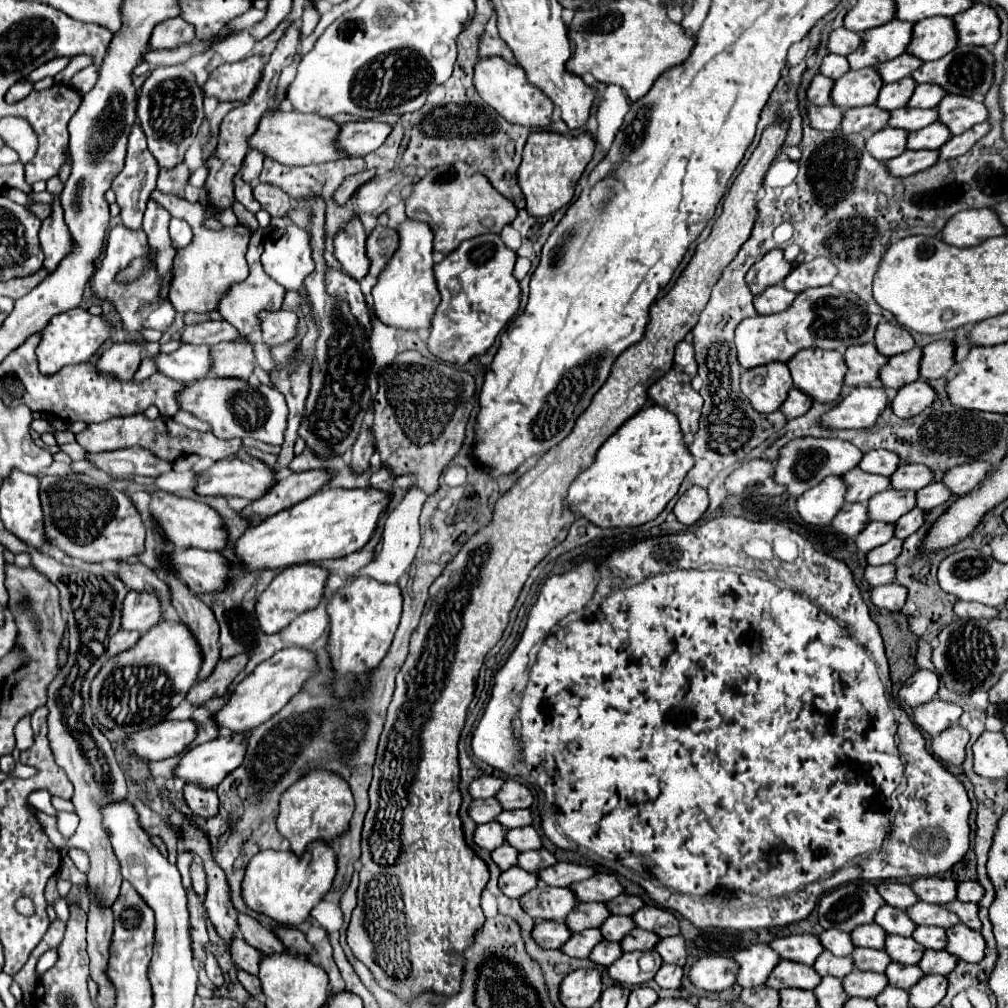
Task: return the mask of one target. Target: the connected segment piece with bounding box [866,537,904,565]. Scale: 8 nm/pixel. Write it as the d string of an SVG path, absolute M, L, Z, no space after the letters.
M892 537L886 545L880 545L880 547L876 547L874 551L870 551L870 553L866 555L868 563L870 563L870 565L886 565L886 563L892 563L892 561L900 555L902 543L904 543L902 539Z

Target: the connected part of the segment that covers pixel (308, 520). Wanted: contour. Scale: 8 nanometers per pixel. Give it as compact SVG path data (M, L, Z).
M324 487L318 493L314 493L312 497L264 519L262 523L250 525L248 531L244 531L244 535L240 535L238 541L234 543L234 553L242 561L242 569L246 573L264 571L264 569L284 569L284 567L298 565L298 563L316 563L322 559L346 557L358 549L362 549L364 543L368 543L370 535L376 529L376 521L386 505L388 505L388 495L384 491L378 491L372 487L366 487L366 489L330 489L330 487Z

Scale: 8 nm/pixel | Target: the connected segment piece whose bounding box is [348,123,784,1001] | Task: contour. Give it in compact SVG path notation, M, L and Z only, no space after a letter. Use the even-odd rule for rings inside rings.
M772 123L772 125L768 125L768 127L764 129L764 133L762 133L760 145L756 147L756 151L752 153L752 157L750 157L748 163L744 165L742 173L738 173L738 177L734 179L734 183L732 183L732 187L730 187L730 193L726 195L726 201L724 201L724 211L722 211L722 215L716 219L716 223L714 223L714 227L712 227L712 233L708 235L708 239L706 239L704 243L698 245L698 249L696 249L692 261L690 261L688 267L682 271L682 275L678 277L678 281L674 283L674 287L668 291L668 295L660 297L660 299L654 301L654 305L650 307L650 323L648 323L648 329L646 329L644 337L642 337L638 343L634 343L632 347L628 347L628 349L620 355L620 359L616 359L616 363L614 363L614 367L612 367L612 371L610 371L610 377L606 379L604 387L594 395L594 399L592 399L590 407L584 411L584 415L580 415L580 419L576 421L576 427L572 429L572 433L568 435L568 439L564 439L564 443L560 443L560 447L552 447L552 451L548 451L544 457L540 457L538 463L536 463L534 467L530 467L524 475L520 475L520 479L512 485L512 489L508 489L508 491L496 501L496 507L494 507L494 513L492 513L492 521L490 521L488 525L480 527L480 531L478 531L476 535L472 535L472 539L468 539L468 543L462 545L460 553L448 563L448 567L442 571L442 575L440 575L440 577L434 581L434 585L430 587L430 599L428 599L430 611L428 611L428 605L426 605L426 609L424 609L424 613L422 613L422 619L420 619L416 631L412 633L412 639L410 639L410 653L408 653L408 657L406 657L402 669L398 671L394 699L392 699L392 703L390 703L390 707L388 707L388 715L386 715L384 731L382 731L382 735L380 735L378 757L376 757L376 763L374 763L374 779L372 779L372 785L370 785L370 809L368 809L368 813L366 813L366 819L364 819L364 831L362 831L362 871L360 871L360 887L358 887L358 905L356 905L356 909L354 909L354 913L352 913L352 919L350 919L350 925L348 925L348 945L350 945L352 953L354 953L354 955L356 955L356 957L358 957L358 959L360 959L360 961L372 971L372 975L374 975L374 979L378 981L380 987L384 987L384 989L388 989L388 991L400 995L400 997L406 999L406 1001L414 999L420 991L434 991L434 993L442 993L442 995L456 995L458 989L460 989L462 963L464 963L462 951L470 945L474 931L484 923L484 913L482 913L482 909L480 909L480 893L482 893L482 889L484 889L486 883L488 883L488 865L486 865L486 863L484 863L484 861L482 861L482 859L470 849L470 845L466 843L466 839L464 839L464 831L462 831L462 821L460 821L460 815L458 815L460 805L462 805L462 793L460 793L460 765L458 765L458 739L460 739L460 733L462 733L464 723L466 723L466 709L468 709L470 701L474 699L476 677L478 677L478 671L480 671L480 667L482 667L482 657L484 657L484 655L486 655L486 653L488 653L488 651L500 641L504 629L506 629L506 625L508 625L508 615L510 615L510 611L512 611L512 607L514 607L514 603L516 603L516 599L518 599L518 595L520 595L520 591L522 591L522 587L524 587L524 583L526 583L530 571L532 571L532 569L534 569L534 567L536 567L536 565L538 565L538 563L540 563L540 561L542 561L542 559L544 559L544 557L546 557L556 545L560 545L560 543L566 539L566 535L568 535L568 527L570 527L570 521L574 521L574 515L570 513L568 503L566 503L568 487L572 485L572 481L576 479L576 475L580 475L584 469L588 469L588 467L594 463L596 451L602 447L602 443L604 443L610 435L614 435L614 433L616 433L616 431L618 431L618 429L620 429L630 417L634 417L634 415L636 415L636 413L648 403L648 395L646 395L648 387L650 387L652 383L656 383L662 375L668 373L668 369L672 367L674 349L676 349L676 345L678 345L678 343L680 343L680 341L692 331L694 323L698 321L698 315L702 313L702 309L704 309L706 303L708 303L708 297L710 297L710 289L712 289L712 285L720 279L720 275L724 273L724 267L726 267L726 265L738 255L740 247L748 241L748 235L752 233L752 223L756 223L756 203L758 203L756 197L758 197L758 191L764 187L764 177L766 177L766 173L768 173L768 167L770 167L770 163L774 161L774 157L778 155L778 151L782 149L782 145L784 145L784 123Z

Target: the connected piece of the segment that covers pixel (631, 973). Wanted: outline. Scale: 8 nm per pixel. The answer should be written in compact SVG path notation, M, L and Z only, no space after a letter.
M654 949L650 951L650 955L652 955L652 957L654 957L654 961L656 961L654 971L650 971L650 973L640 971L640 967L638 967L638 959L640 959L640 955L642 955L640 951L624 953L618 961L614 961L614 963L608 967L610 977L612 977L614 981L622 983L622 985L642 985L642 983L646 983L646 981L654 979L654 975L656 975L658 967L662 965L662 959L660 959L658 951L654 951Z

